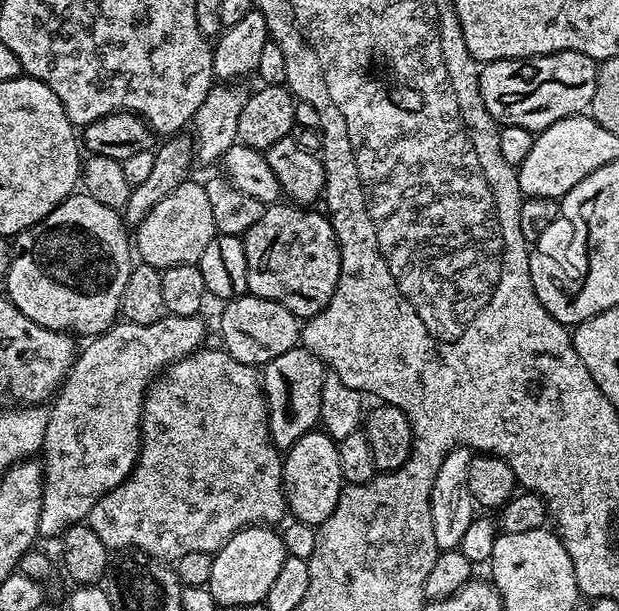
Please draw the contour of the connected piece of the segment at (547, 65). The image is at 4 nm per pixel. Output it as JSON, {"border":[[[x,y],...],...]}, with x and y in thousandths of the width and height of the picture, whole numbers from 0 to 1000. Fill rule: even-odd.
{"border":[[[898,83],[889,90],[863,90],[859,97],[808,97],[785,103],[774,116],[780,172],[805,203],[817,208],[838,205],[863,218],[877,216],[906,195],[950,183],[955,159],[961,159],[966,108],[966,98],[927,83]]]}

